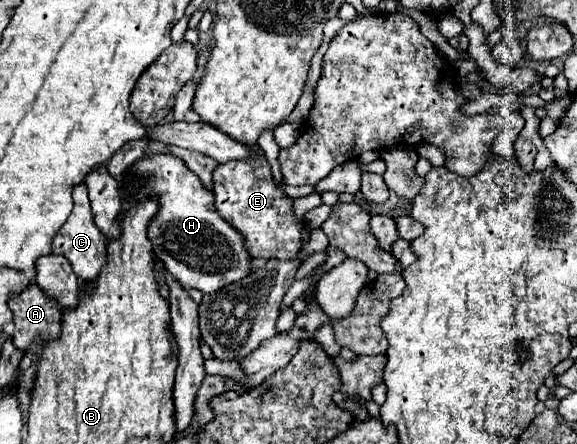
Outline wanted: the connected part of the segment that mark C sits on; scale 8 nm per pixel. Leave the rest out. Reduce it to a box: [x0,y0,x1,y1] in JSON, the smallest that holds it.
[52,183,106,281]

